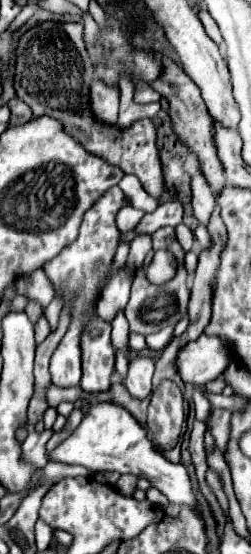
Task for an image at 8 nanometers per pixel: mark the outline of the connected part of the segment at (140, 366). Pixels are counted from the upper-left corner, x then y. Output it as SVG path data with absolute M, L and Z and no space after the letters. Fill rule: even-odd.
M137 357L129 361L125 385L135 399L145 399L151 393L153 371L155 371L155 361L151 357Z

